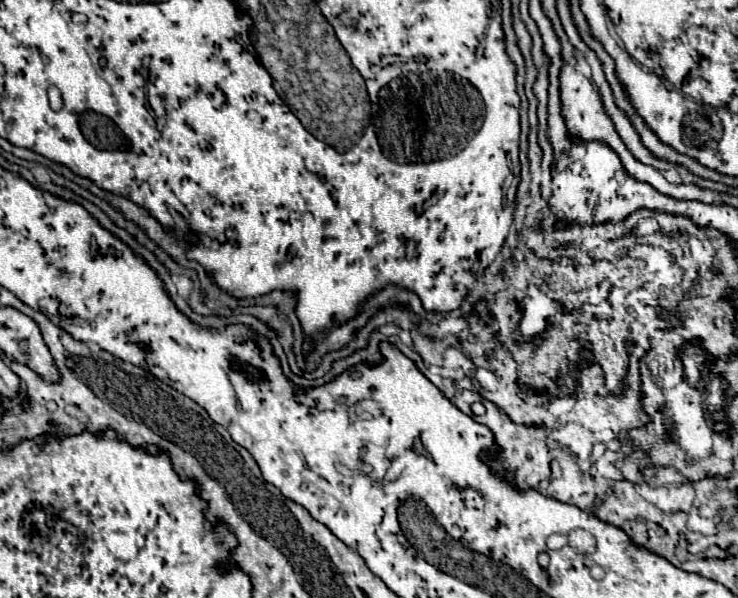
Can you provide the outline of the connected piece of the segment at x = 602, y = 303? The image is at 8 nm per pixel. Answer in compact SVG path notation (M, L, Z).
M605 282L605 286L599 288L597 304L589 304L589 306L595 310L597 318L601 318L601 320L609 320L609 318L613 318L613 308L611 308L611 304L607 302L607 292L609 292L609 284Z

